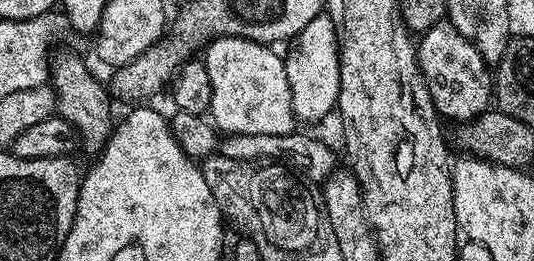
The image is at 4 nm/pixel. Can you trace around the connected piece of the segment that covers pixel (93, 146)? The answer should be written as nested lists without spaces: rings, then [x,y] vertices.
[[[66,49],[58,58],[49,62],[48,84],[54,90],[57,116],[63,117],[74,129],[77,140],[91,155],[102,152],[108,139],[114,133],[116,117],[110,114],[111,94],[107,86],[102,85],[90,74],[90,69],[73,53]]]

